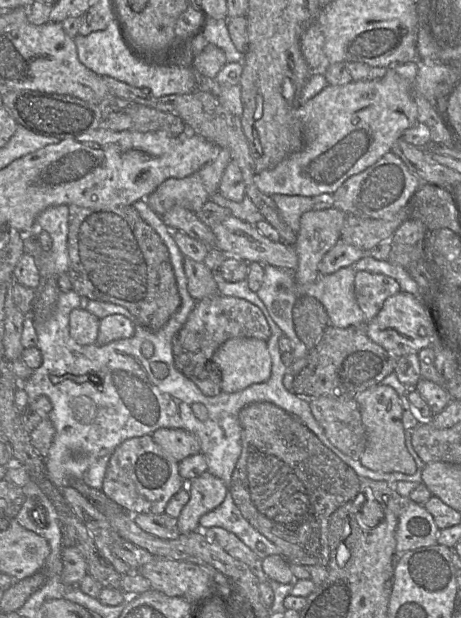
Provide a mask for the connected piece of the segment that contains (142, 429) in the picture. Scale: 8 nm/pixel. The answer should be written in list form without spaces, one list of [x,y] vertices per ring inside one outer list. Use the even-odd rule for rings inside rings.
[[[146,200],[137,201],[133,206],[141,218],[157,232],[169,250],[181,305],[159,330],[150,330],[135,323],[132,337],[105,345],[80,345],[71,337],[70,314],[82,305],[82,297],[73,289],[61,292],[57,306],[49,319],[34,322],[38,336],[37,348],[43,355],[43,363],[26,381],[19,382],[30,401],[46,396],[53,406],[48,418],[54,425],[55,435],[49,454],[45,458],[48,478],[59,489],[69,486],[71,480],[79,479],[88,486],[102,491],[109,460],[115,449],[124,441],[151,435],[160,428],[188,431],[200,442],[201,453],[208,465],[207,471],[220,478],[228,487],[224,501],[200,518],[199,528],[221,527],[235,534],[258,556],[249,566],[252,573],[260,583],[268,583],[270,579],[263,571],[262,559],[269,555],[281,555],[281,550],[242,516],[230,492],[232,474],[242,452],[242,428],[238,415],[245,406],[256,402],[268,402],[293,415],[342,461],[352,467],[360,478],[386,481],[394,487],[399,481],[421,483],[425,463],[415,451],[412,431],[408,430],[405,431],[405,444],[417,465],[417,471],[413,475],[373,471],[363,466],[360,460],[354,460],[344,454],[330,442],[314,418],[310,409],[311,399],[300,397],[285,388],[283,378],[288,367],[283,363],[282,355],[271,357],[272,369],[268,380],[234,393],[221,391],[216,396],[204,395],[193,381],[177,370],[173,359],[172,338],[183,327],[197,303],[188,291],[184,256],[174,240],[174,231],[166,226],[161,216],[150,209]],[[195,404],[202,404],[207,408],[206,420],[197,418],[193,410]]]

